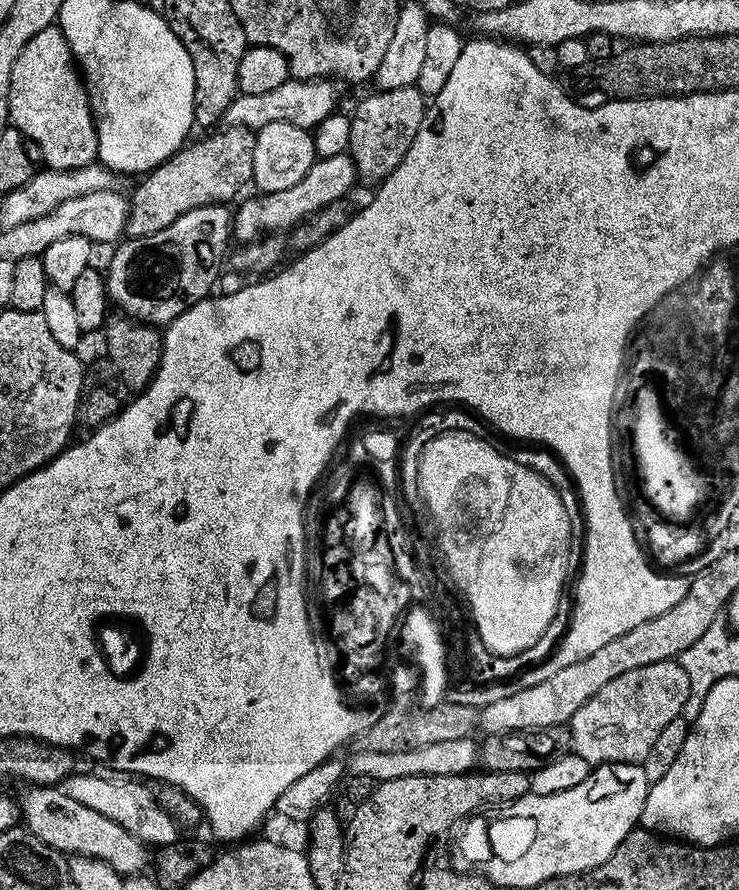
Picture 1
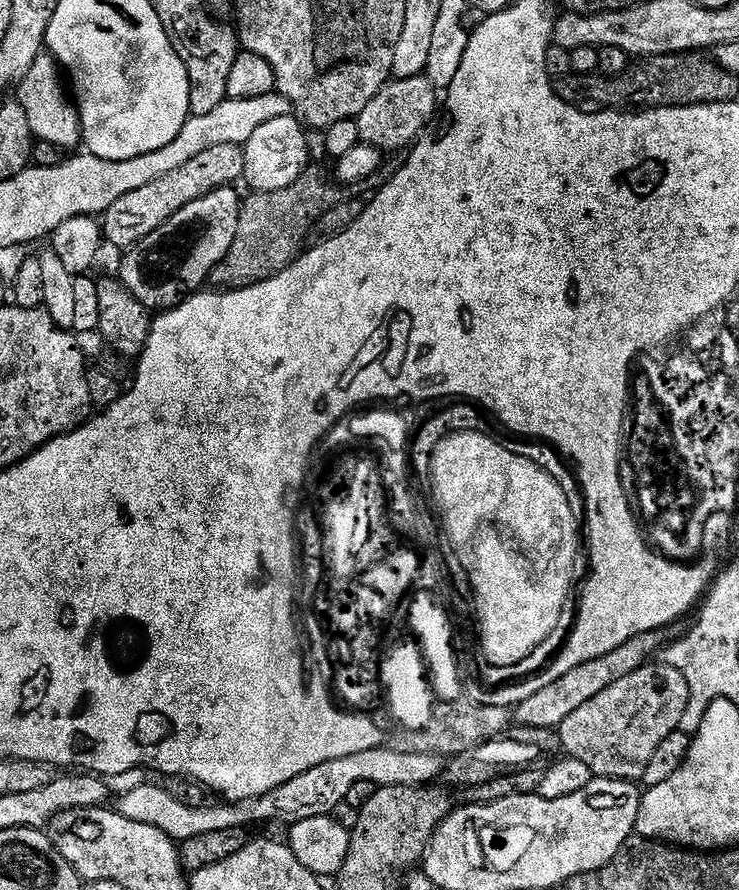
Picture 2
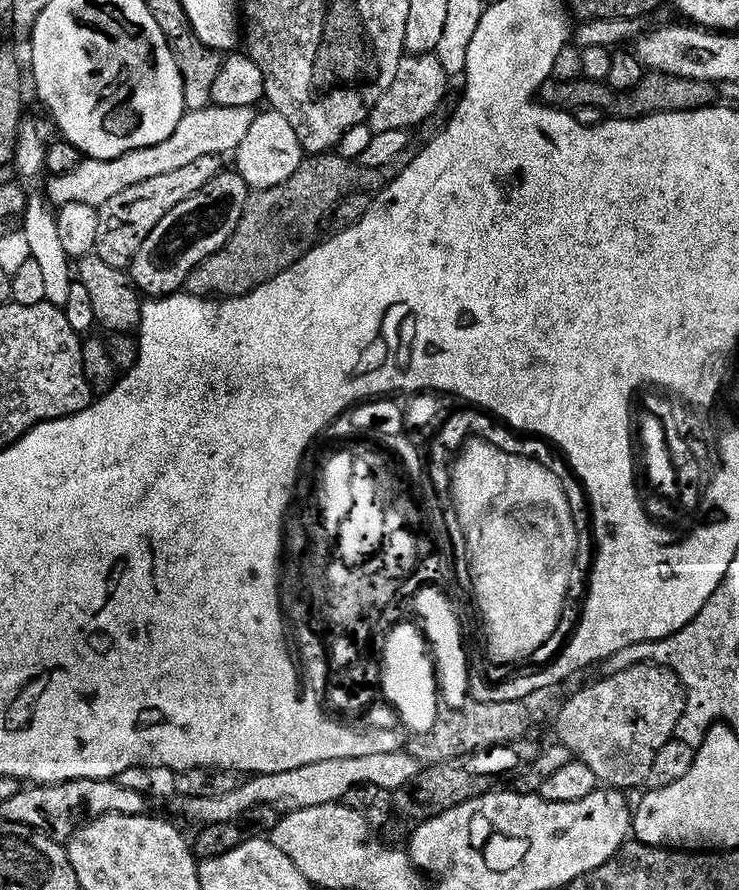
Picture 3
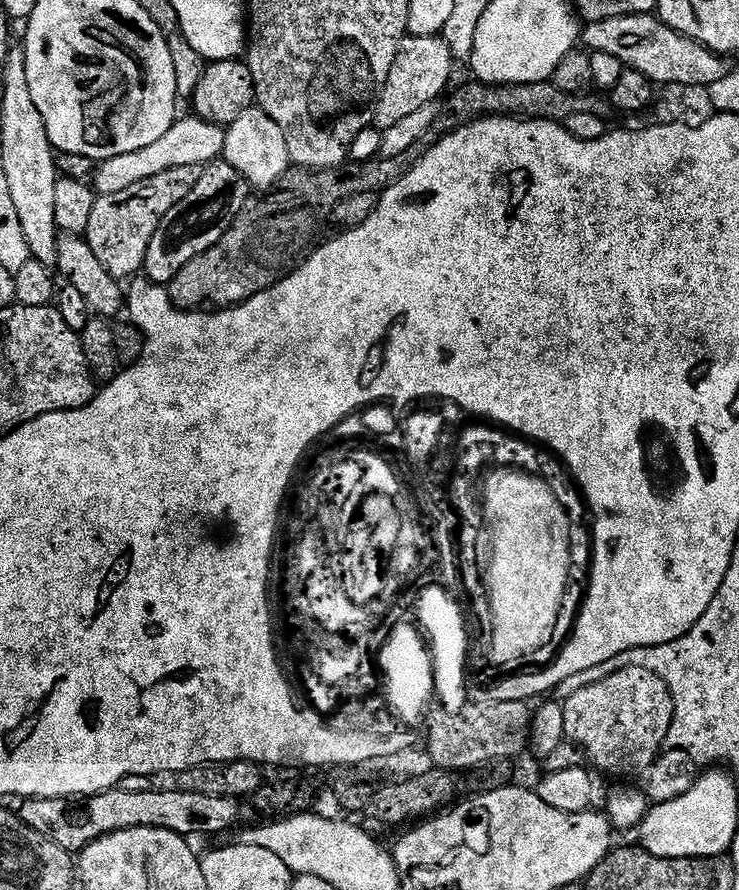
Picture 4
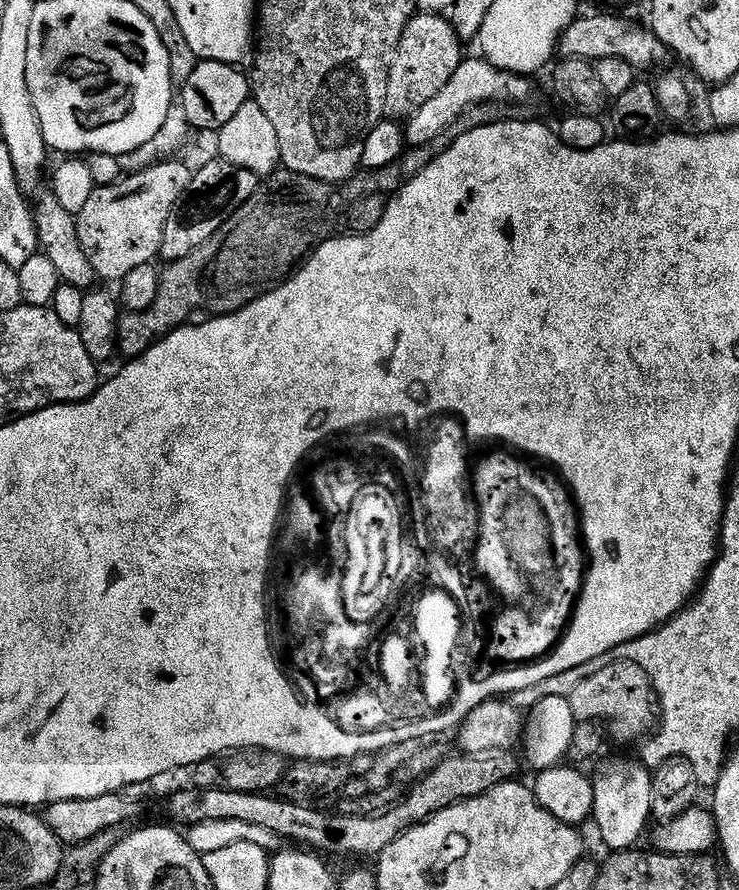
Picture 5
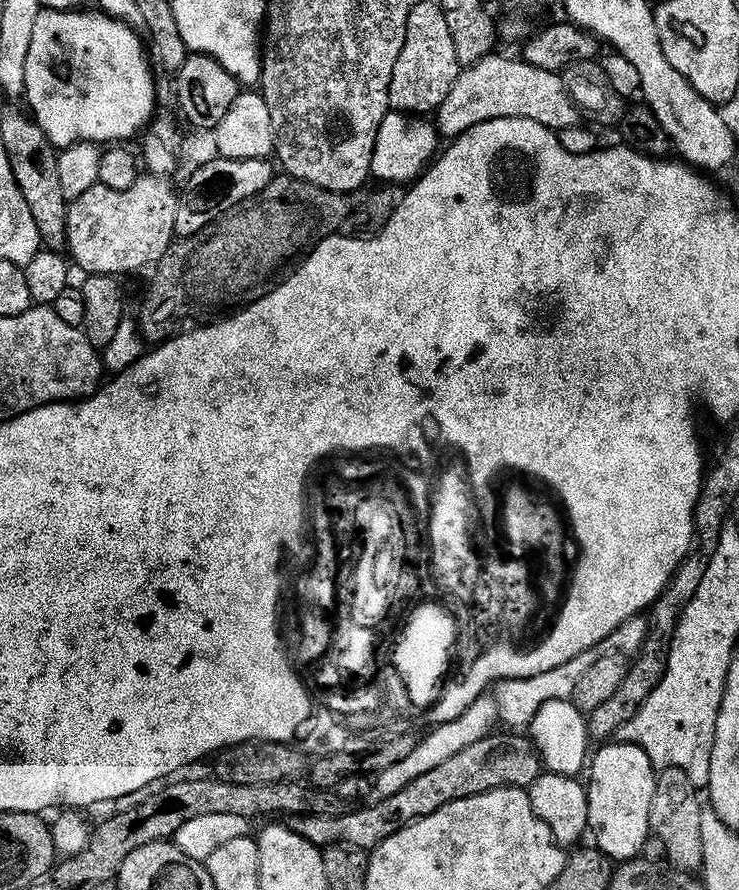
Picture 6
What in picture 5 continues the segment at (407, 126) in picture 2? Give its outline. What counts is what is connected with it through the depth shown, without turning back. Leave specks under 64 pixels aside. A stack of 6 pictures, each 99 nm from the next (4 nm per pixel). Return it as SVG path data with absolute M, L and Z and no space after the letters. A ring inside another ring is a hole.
M420 12L412 17L400 39L394 62L390 66L388 85L386 86L385 117L397 122L407 121L430 98L435 98L442 86L454 78L454 70L458 70L462 59L460 53L462 41L454 30L451 19L434 12Z

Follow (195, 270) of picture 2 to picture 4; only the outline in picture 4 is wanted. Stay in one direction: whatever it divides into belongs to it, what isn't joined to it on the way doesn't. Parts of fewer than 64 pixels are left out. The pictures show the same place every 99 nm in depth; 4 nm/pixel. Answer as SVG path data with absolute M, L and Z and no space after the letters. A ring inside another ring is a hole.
M218 159L204 165L202 178L198 178L194 190L162 218L158 230L150 240L150 250L146 250L146 262L142 272L147 279L157 286L171 285L172 279L186 266L186 262L194 262L198 254L206 254L210 246L214 246L232 229L238 214L248 205L250 185L234 166L225 160Z

